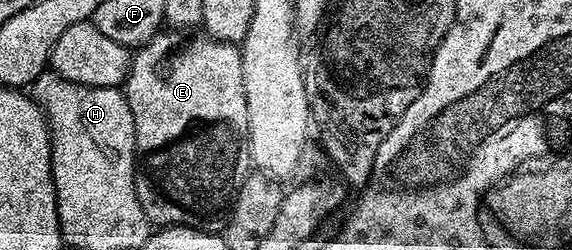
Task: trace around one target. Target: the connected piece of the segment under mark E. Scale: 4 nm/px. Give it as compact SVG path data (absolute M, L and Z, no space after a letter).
M161 30L157 32L156 35L148 41L148 43L142 44L139 48L135 49L134 55L131 57L128 65L128 75L122 85L122 91L125 98L128 99L130 114L134 114L134 134L136 135L136 193L138 194L138 202L142 206L142 210L146 215L148 215L149 221L151 221L153 225L175 226L178 228L196 228L199 230L199 232L220 234L223 233L224 227L226 227L228 224L228 217L232 214L232 201L235 200L245 176L249 175L250 172L250 157L248 155L248 115L246 114L244 79L242 78L242 58L240 57L240 49L235 44L223 44L221 40L214 40L207 34L199 34L200 36L192 35L196 34L184 35L176 30Z

